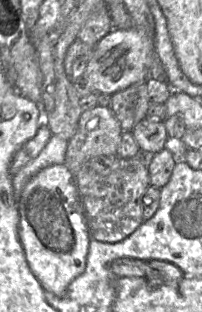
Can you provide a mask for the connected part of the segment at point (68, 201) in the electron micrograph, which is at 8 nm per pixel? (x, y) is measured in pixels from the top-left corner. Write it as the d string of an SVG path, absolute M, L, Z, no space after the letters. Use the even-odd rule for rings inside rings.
M55 164L31 177L16 201L19 213L18 234L29 268L45 291L56 296L65 294L70 283L84 273L90 242L83 206L72 173L64 164Z

